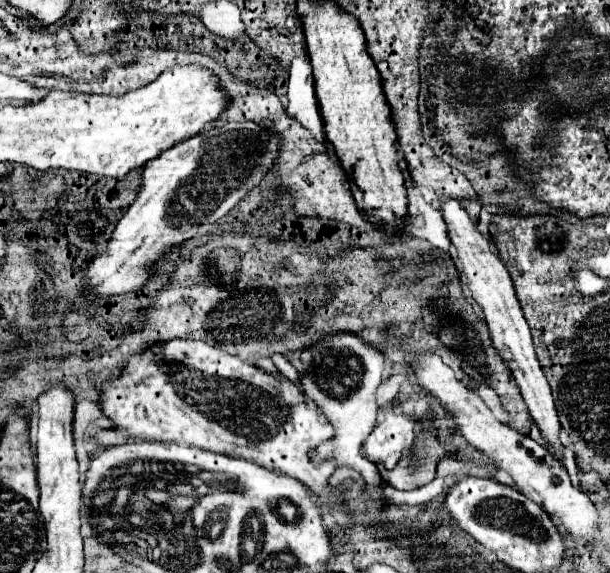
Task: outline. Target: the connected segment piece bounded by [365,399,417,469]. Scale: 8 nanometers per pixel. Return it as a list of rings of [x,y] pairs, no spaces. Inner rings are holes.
[[[397,399],[387,401],[385,405],[389,405],[389,411],[381,411],[383,421],[365,441],[365,457],[369,461],[383,463],[385,469],[393,469],[401,453],[413,443],[417,421],[403,413]]]

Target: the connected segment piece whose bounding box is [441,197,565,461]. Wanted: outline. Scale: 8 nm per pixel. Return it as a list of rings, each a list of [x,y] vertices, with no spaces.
[[[443,197],[441,199],[441,213],[443,213],[445,225],[447,225],[451,245],[455,247],[455,253],[457,253],[457,265],[459,265],[461,273],[465,273],[465,277],[467,277],[473,299],[483,309],[493,345],[495,345],[495,349],[499,349],[503,361],[511,369],[511,373],[513,373],[513,377],[515,377],[515,381],[521,389],[521,395],[523,395],[523,399],[529,407],[529,413],[531,413],[531,417],[535,419],[535,423],[541,431],[541,437],[547,445],[547,451],[553,453],[553,457],[557,461],[561,461],[561,451],[565,451],[565,445],[559,439],[561,423],[559,423],[557,409],[555,409],[555,403],[553,403],[551,385],[545,379],[541,365],[537,361],[533,341],[531,341],[531,333],[529,333],[529,325],[523,319],[523,311],[521,311],[519,301],[515,297],[511,277],[509,277],[503,261],[493,253],[491,243],[483,237],[483,233],[477,229],[477,225],[471,221],[471,217],[467,215],[467,211],[461,207],[461,203],[457,199]]]

